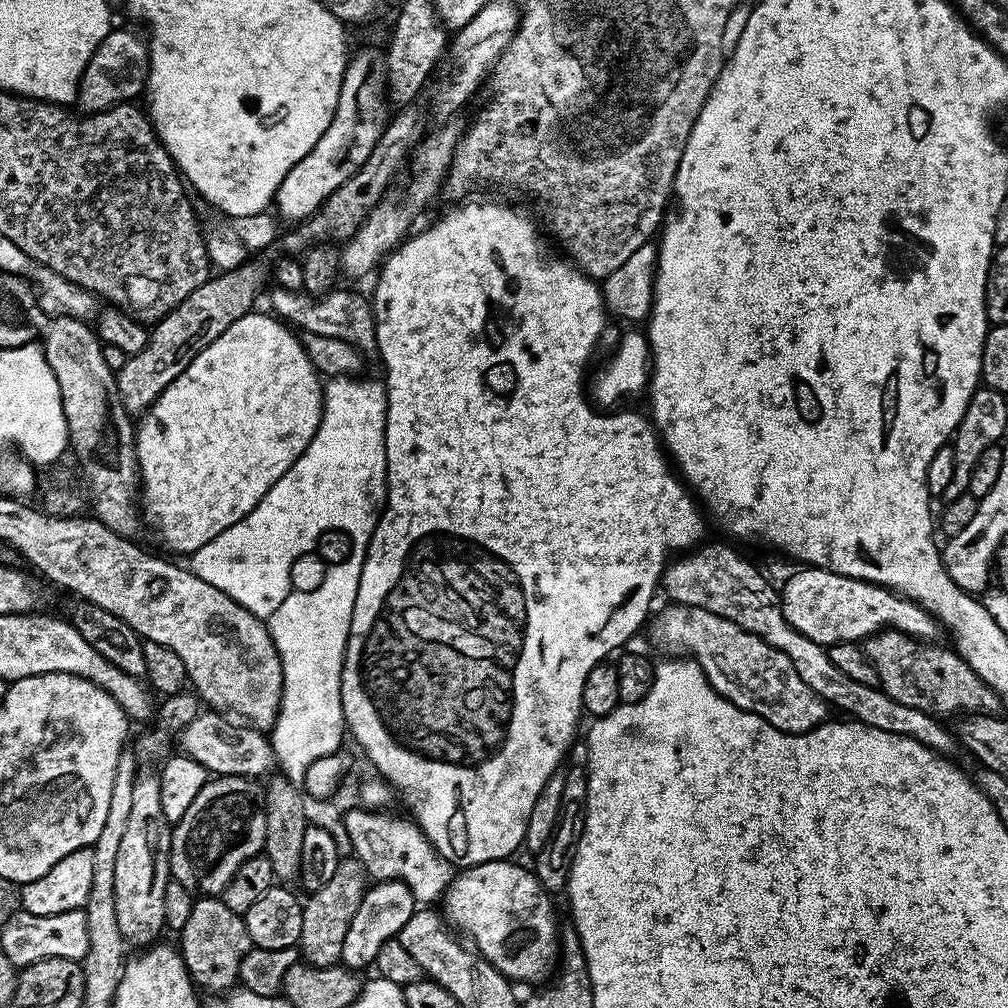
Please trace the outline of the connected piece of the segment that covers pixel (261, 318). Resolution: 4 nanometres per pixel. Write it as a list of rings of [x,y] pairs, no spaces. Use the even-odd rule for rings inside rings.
[[[253,310],[247,316],[238,318],[234,326],[230,326],[221,336],[214,338],[214,342],[210,342],[206,350],[199,352],[194,362],[190,362],[190,366],[186,366],[186,370],[182,370],[182,374],[178,374],[178,378],[174,378],[174,382],[170,382],[170,386],[162,390],[160,397],[139,417],[135,425],[142,516],[147,527],[153,528],[160,535],[161,542],[172,552],[185,552],[185,554],[197,552],[210,542],[210,538],[222,534],[222,530],[234,526],[234,522],[250,514],[250,510],[254,510],[254,506],[258,506],[260,499],[268,493],[270,486],[274,486],[274,482],[278,482],[278,478],[282,478],[282,474],[286,474],[286,470],[290,470],[290,466],[304,453],[306,446],[310,446],[320,425],[324,413],[324,384],[320,373],[312,364],[312,359],[304,349],[304,343],[301,342],[299,335],[283,319],[272,314],[267,316],[260,311]]]

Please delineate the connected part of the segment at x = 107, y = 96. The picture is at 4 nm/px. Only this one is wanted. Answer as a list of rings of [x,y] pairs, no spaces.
[[[113,27],[111,32],[96,48],[96,53],[80,79],[78,104],[85,113],[101,112],[112,108],[115,104],[132,102],[136,95],[145,91],[148,83],[148,40],[128,28]]]

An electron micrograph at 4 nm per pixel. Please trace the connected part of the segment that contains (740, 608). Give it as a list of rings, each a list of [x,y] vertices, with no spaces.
[[[701,543],[693,549],[677,555],[665,567],[662,577],[662,592],[669,596],[667,599],[671,603],[683,604],[686,608],[710,610],[710,614],[718,614],[722,618],[742,626],[747,632],[761,636],[770,646],[774,646],[774,650],[782,650],[782,654],[786,654],[786,658],[790,658],[790,662],[794,662],[794,670],[798,670],[798,678],[802,678],[802,682],[806,682],[806,686],[810,686],[810,690],[814,690],[814,694],[821,696],[833,709],[841,708],[844,711],[841,713],[845,717],[859,720],[860,723],[874,726],[878,730],[890,730],[890,734],[909,736],[941,754],[952,754],[952,751],[957,750],[958,741],[955,735],[949,729],[947,732],[940,725],[943,723],[937,717],[929,716],[927,712],[922,710],[914,710],[914,706],[902,706],[902,702],[894,702],[894,698],[887,696],[883,688],[854,682],[854,678],[842,674],[842,670],[838,670],[838,666],[834,666],[834,662],[830,662],[828,649],[825,645],[806,638],[801,632],[794,630],[794,626],[790,626],[790,622],[786,622],[784,611],[780,605],[780,592],[777,585],[775,588],[766,577],[760,576],[759,570],[746,557],[739,556],[734,549],[727,548],[724,544],[708,543]]]

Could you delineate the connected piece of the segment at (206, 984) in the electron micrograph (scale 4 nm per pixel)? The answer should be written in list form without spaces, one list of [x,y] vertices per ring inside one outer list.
[[[204,896],[197,899],[194,910],[190,910],[186,926],[179,929],[178,936],[180,936],[178,941],[180,955],[183,956],[184,964],[188,967],[188,975],[201,989],[209,988],[212,994],[224,994],[237,987],[242,958],[246,958],[246,954],[254,947],[241,913],[230,910],[230,906],[226,906],[223,898]]]

